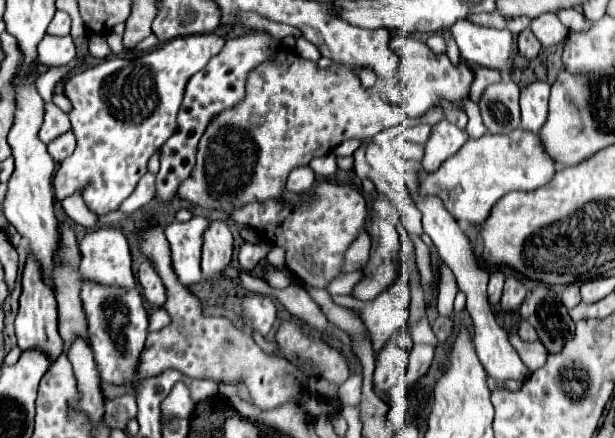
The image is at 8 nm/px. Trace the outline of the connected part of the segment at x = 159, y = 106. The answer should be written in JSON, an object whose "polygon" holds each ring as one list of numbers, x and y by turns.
{"polygon":[[215,33,177,37,151,53,113,55,111,59,105,59,97,67,89,67,89,69,83,69,81,73,75,73,65,85,65,95,73,103,73,111,69,113,69,119,77,135,77,147,65,161,59,163,53,175,55,199,61,201,67,195,81,193,85,205,93,213,105,215,105,213,117,211,119,205,135,191,139,179,147,171,149,157,157,149,161,149,161,145,175,133,175,127,177,127,175,119,181,107,187,81,199,69,203,69,215,53,219,53,223,41,225,39]]}

